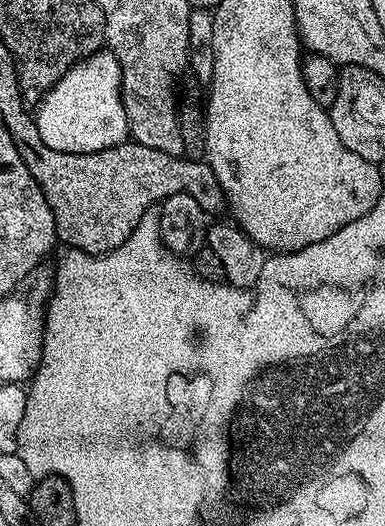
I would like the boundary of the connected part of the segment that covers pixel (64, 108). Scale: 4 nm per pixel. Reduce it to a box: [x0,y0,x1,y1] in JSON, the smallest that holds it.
[34,49,129,155]

